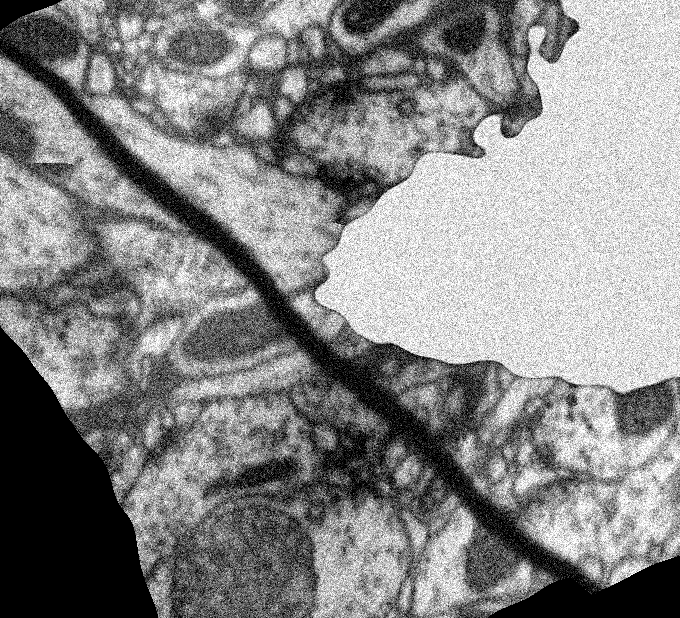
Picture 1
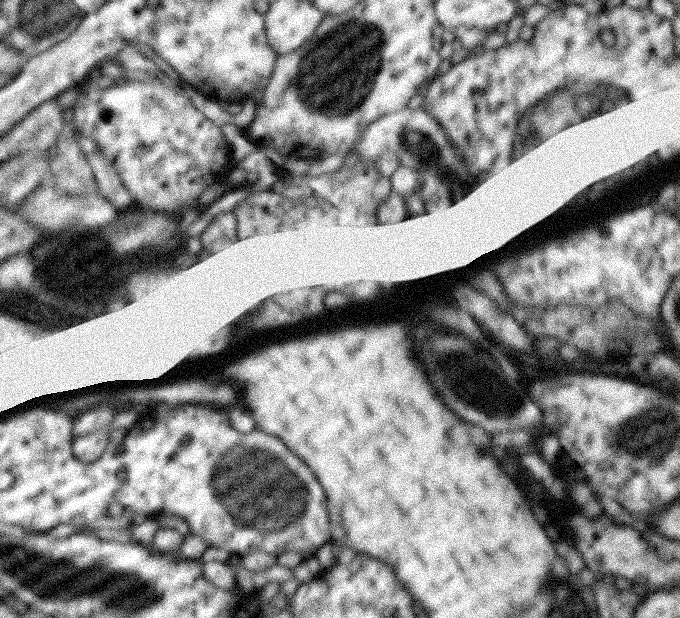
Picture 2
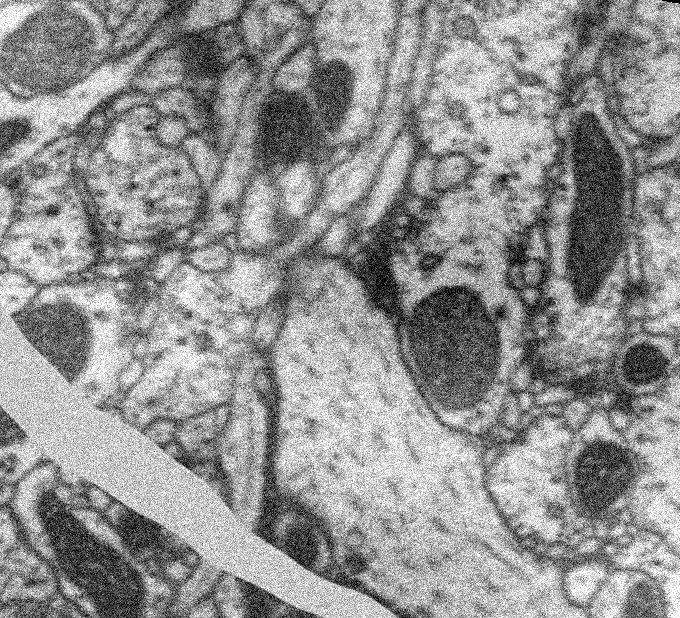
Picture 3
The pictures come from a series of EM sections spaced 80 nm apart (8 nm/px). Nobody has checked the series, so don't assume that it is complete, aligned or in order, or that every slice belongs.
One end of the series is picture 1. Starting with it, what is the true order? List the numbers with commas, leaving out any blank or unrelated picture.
1, 2, 3

